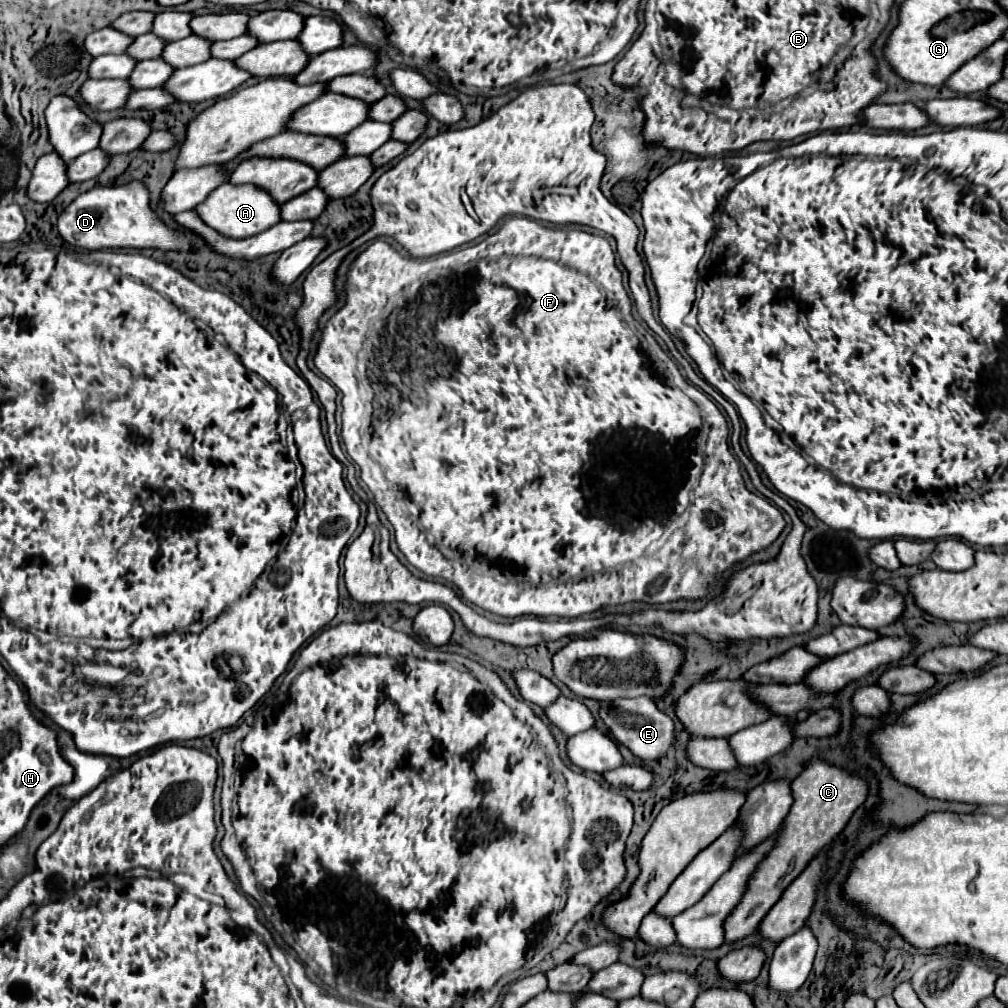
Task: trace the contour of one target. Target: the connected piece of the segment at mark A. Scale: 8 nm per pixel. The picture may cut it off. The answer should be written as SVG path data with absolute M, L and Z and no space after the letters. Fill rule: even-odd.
M224 183L224 187L218 187L212 197L208 197L204 203L200 203L196 207L196 211L200 213L202 219L206 219L206 223L210 223L216 231L220 231L222 235L234 237L234 239L244 239L250 235L256 235L276 223L282 221L280 217L280 203L274 201L274 197L264 191L262 187L256 185L232 185L232 183Z

